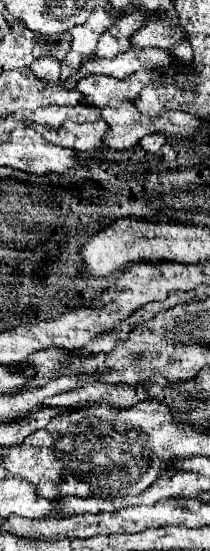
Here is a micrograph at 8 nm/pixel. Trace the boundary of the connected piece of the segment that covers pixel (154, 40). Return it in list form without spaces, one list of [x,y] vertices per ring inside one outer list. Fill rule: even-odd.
[[[169,17],[165,21],[149,21],[145,27],[131,35],[131,47],[159,47],[171,49],[177,41],[187,35],[181,31],[177,17]]]

